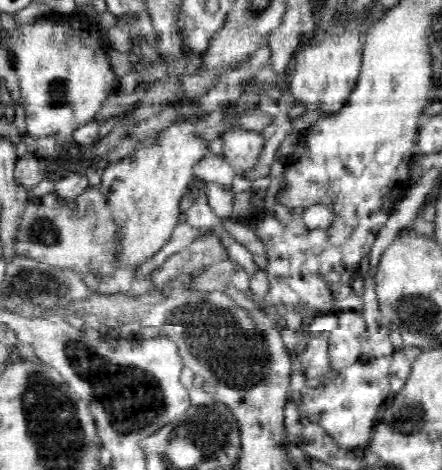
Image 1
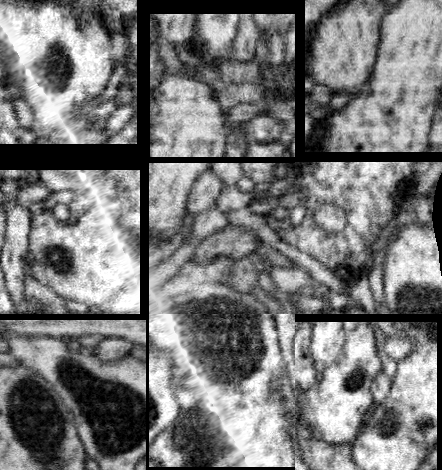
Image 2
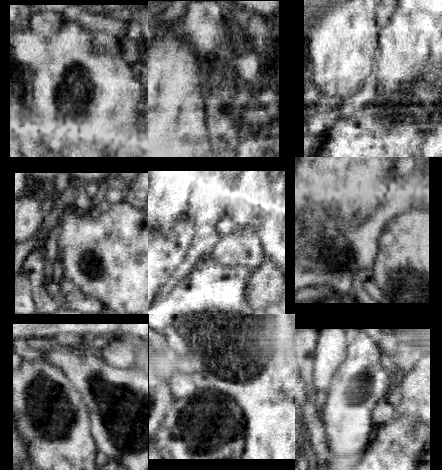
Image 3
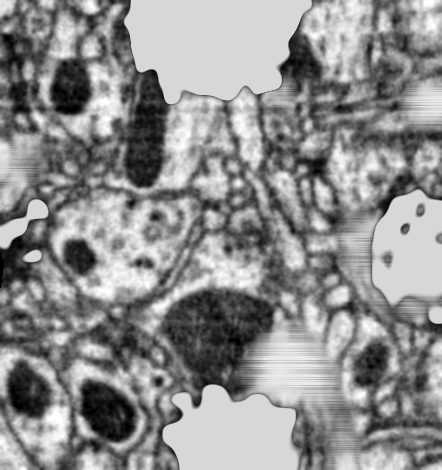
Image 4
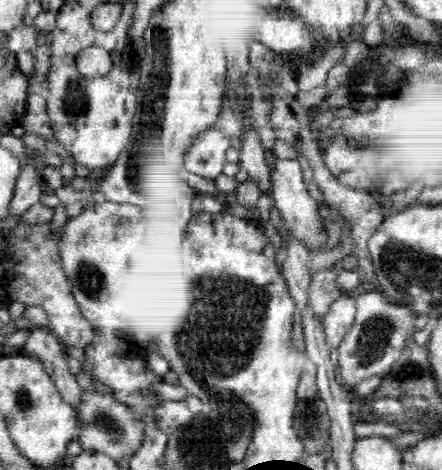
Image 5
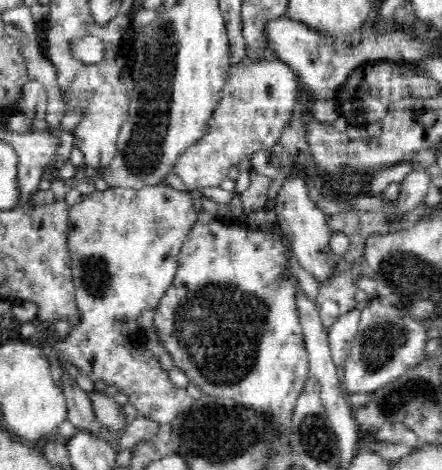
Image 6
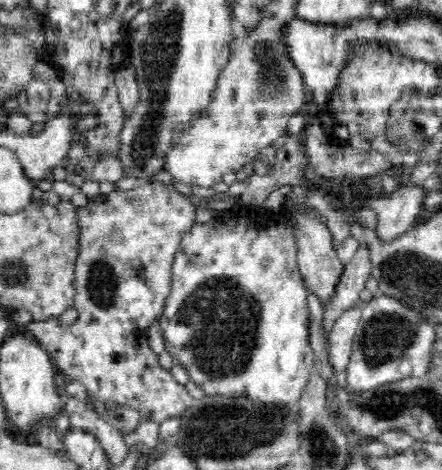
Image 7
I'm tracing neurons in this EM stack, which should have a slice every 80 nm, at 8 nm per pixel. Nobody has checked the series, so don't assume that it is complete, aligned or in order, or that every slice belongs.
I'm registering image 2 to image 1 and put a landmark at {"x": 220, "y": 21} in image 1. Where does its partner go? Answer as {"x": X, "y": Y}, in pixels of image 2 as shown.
{"x": 230, "y": 28}

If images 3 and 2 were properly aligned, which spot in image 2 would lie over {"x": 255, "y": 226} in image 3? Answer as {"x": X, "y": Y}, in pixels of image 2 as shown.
{"x": 256, "y": 213}

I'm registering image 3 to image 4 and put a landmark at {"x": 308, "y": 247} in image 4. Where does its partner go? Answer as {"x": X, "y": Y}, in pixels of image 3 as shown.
{"x": 300, "y": 237}

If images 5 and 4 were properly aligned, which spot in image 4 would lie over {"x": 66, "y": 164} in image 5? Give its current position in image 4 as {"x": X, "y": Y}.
{"x": 63, "y": 151}

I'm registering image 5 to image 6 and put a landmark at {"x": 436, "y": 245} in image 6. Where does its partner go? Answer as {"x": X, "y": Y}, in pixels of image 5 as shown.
{"x": 433, "y": 232}

